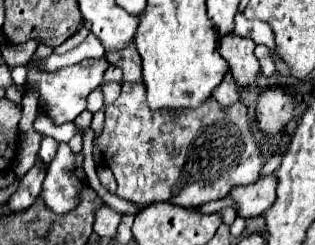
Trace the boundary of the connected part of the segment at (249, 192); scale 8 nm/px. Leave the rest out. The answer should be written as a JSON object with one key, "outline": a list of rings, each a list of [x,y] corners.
{"outline":[[[266,175],[260,177],[256,183],[234,187],[228,197],[236,203],[240,217],[244,219],[256,217],[262,215],[268,207],[272,207],[276,199],[276,185],[278,185],[276,175]]]}

